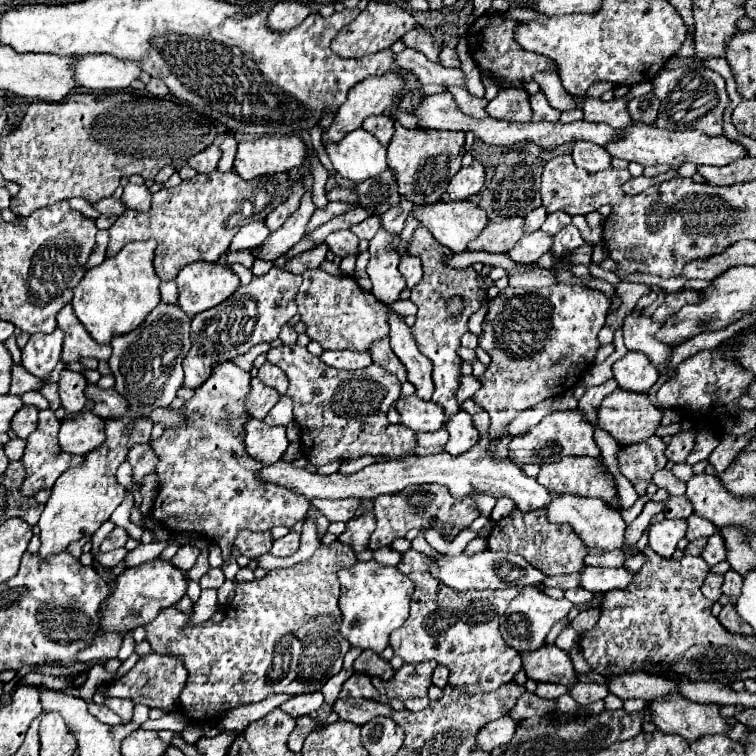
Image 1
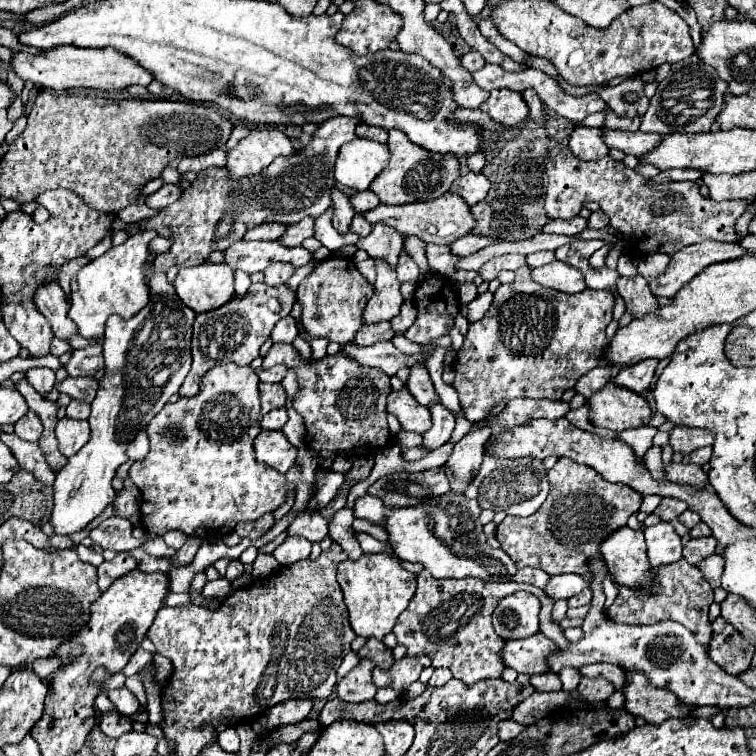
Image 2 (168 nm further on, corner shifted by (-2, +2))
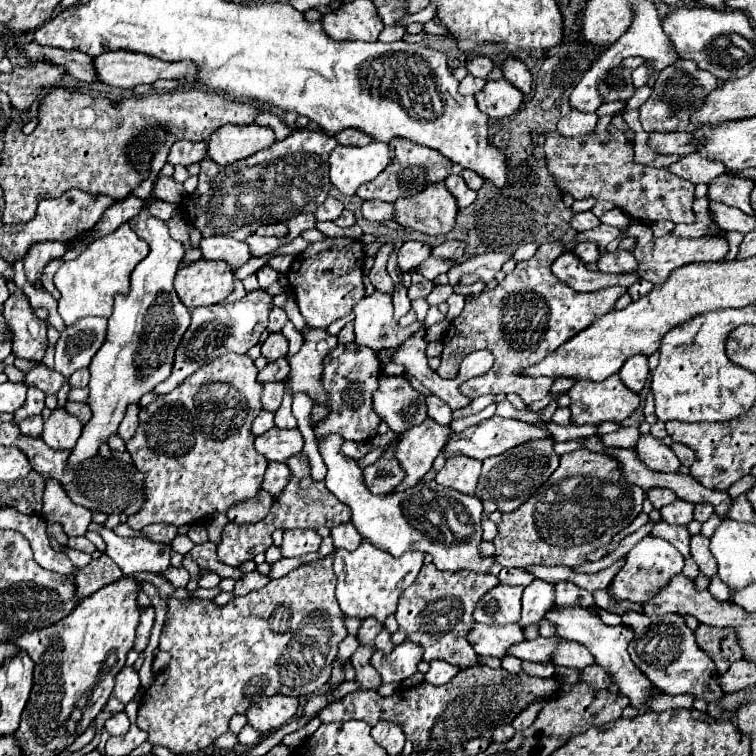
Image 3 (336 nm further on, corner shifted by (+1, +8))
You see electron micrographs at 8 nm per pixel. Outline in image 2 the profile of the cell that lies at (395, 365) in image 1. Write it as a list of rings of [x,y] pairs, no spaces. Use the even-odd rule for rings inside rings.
[[[378,322],[374,326],[362,326],[354,338],[354,344],[368,346],[368,344],[374,344],[378,340],[390,340],[390,334],[394,334],[390,328],[390,322]],[[384,334],[388,334],[388,338]]]

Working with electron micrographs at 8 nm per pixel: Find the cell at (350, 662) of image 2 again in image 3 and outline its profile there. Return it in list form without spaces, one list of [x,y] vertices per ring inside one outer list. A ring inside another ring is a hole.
[[[347,636],[345,640],[339,642],[339,658],[341,658],[341,664],[345,664],[345,660],[351,658],[351,654],[357,650],[359,642],[355,636]]]

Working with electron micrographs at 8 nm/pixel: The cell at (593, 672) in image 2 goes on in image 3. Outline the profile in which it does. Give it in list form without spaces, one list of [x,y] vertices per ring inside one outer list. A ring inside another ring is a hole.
[[[561,640],[559,648],[555,648],[555,656],[551,656],[551,662],[555,666],[569,666],[569,668],[583,670],[583,668],[593,664],[593,656],[581,644],[575,644],[575,642],[569,642],[569,640]]]

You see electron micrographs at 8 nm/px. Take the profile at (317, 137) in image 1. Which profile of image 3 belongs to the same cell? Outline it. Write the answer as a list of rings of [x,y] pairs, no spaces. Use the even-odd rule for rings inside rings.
[[[327,198],[317,210],[315,210],[315,218],[317,220],[335,220],[339,214],[343,212],[343,204],[335,198]]]

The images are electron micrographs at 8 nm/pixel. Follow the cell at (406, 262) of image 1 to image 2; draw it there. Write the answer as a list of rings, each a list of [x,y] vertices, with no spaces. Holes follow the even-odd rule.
[[[406,252],[400,254],[396,272],[398,272],[398,280],[400,280],[400,282],[416,282],[416,280],[418,280],[418,274],[420,274],[416,262],[414,262]]]

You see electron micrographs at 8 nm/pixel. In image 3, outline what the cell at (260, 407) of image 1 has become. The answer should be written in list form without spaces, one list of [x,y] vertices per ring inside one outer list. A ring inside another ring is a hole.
[[[267,382],[267,384],[263,384],[263,396],[261,396],[263,408],[269,410],[269,412],[277,412],[277,408],[283,402],[283,390],[285,390],[283,382]]]

